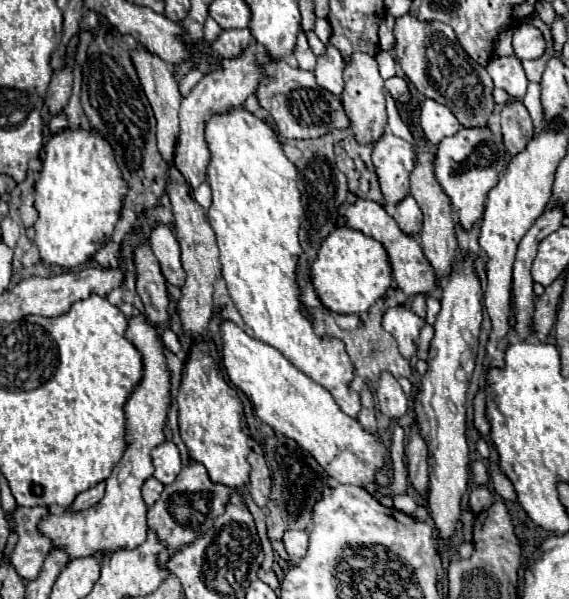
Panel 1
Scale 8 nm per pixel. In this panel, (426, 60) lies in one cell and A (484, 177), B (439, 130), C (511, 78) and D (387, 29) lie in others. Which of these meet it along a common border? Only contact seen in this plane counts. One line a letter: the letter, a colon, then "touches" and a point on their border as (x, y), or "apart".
A: touches (475, 126)
B: touches (447, 107)
C: touches (489, 76)
D: touches (393, 35)

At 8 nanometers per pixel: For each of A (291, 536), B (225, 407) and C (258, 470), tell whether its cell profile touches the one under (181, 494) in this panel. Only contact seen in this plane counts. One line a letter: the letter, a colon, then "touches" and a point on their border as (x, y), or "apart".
A: apart
B: touches (211, 478)
C: apart

